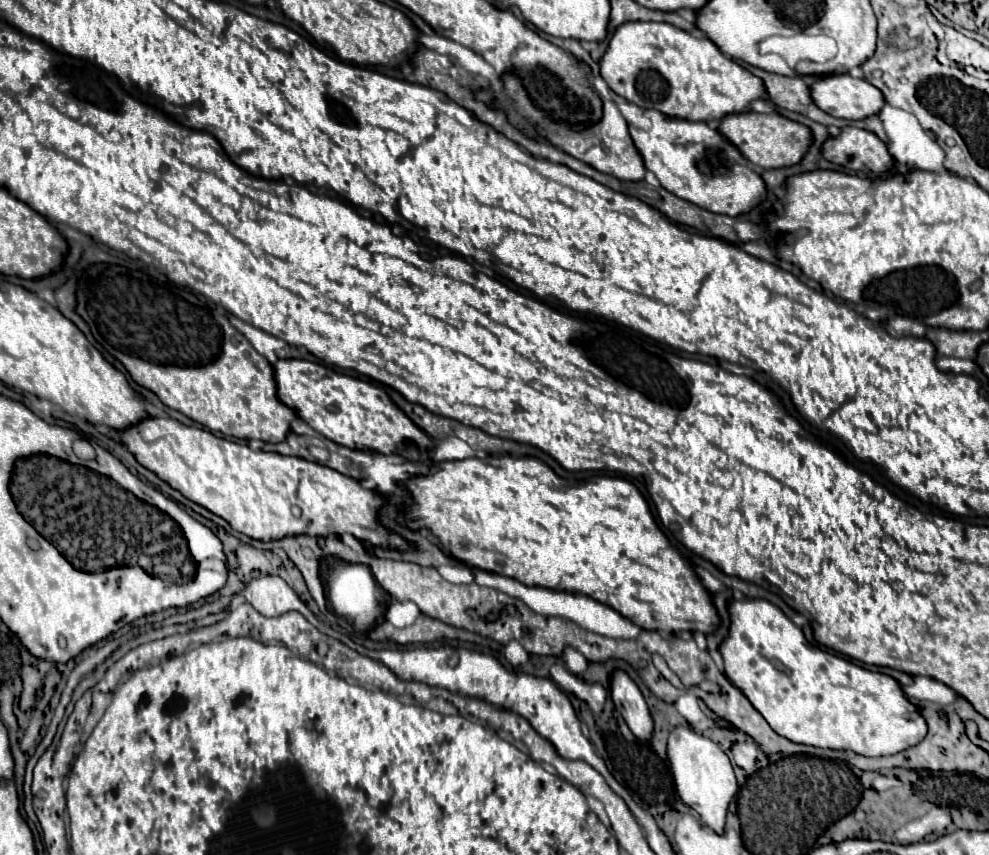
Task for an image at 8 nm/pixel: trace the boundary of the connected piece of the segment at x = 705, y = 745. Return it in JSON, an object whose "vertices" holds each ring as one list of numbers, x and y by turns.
{"vertices":[[676,726,668,738,668,758,670,758,670,768,674,774,678,796,702,816,702,822,706,826,722,834,728,804,738,790,736,776,728,756,712,740,704,738,692,728,682,730,682,726]]}

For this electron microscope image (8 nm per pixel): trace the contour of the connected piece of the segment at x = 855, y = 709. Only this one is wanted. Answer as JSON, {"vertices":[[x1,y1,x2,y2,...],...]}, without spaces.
{"vertices":[[730,600,728,614,728,636,720,642,718,648,724,660,724,676,750,700,750,704,754,704,770,728,782,738,816,748,850,750,862,756,890,756,916,746,926,736,928,726,924,718,920,716,918,708,906,700,900,684,892,676,866,670,850,660,810,646,802,630,794,626,784,616,784,612,768,600]]}

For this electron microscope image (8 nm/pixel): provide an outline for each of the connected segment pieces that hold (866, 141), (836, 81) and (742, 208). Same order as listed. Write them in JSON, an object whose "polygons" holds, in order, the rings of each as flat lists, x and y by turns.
{"polygons":[[[846,126,838,136,830,136,822,144,822,156,846,170,854,172,886,172,894,158,888,154,886,144,872,132]],[[850,74,818,76,810,84,810,96,818,108,846,120,862,120,884,106,882,92,876,86]],[[644,110,644,116,652,122,650,130,640,130,632,124,628,130,644,160,644,168,650,170,668,192,700,208,728,216,748,212,764,198,766,190,760,174,748,168,746,158,736,146,726,142,718,130,710,128,706,122,670,120,658,110]]]}

